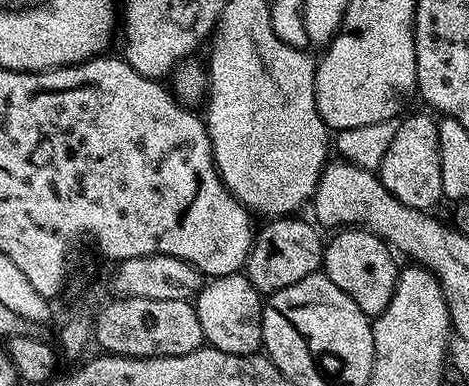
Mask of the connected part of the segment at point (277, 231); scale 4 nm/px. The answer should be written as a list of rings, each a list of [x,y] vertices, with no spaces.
[[[275,217],[267,223],[263,228],[254,232],[251,240],[251,251],[247,255],[245,264],[245,274],[247,280],[257,288],[261,293],[270,293],[277,289],[285,289],[289,285],[297,285],[297,281],[301,281],[305,277],[316,274],[323,265],[323,249],[325,246],[324,236],[321,234],[320,228],[314,222],[299,219],[300,217]]]

